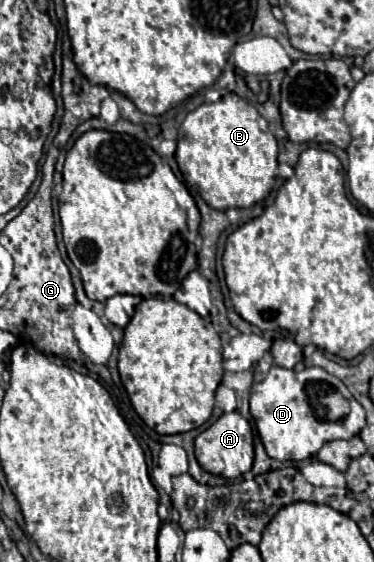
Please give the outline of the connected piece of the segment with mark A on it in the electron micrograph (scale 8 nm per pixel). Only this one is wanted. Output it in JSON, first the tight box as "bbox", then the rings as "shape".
{"bbox":[195,412,253,478],"shape":[[[239,412],[223,414],[207,430],[203,430],[195,438],[195,456],[197,456],[197,462],[203,470],[217,474],[217,476],[223,476],[223,478],[237,478],[237,476],[249,472],[251,466],[253,466],[251,424]]]}

